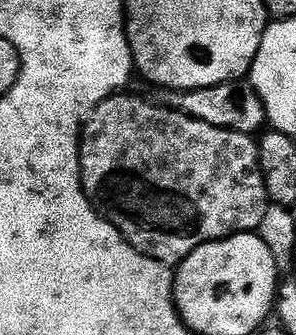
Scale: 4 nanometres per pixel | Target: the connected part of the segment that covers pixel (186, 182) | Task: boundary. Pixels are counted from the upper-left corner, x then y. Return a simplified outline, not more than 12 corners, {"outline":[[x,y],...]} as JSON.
{"outline":[[117,94],[80,185],[139,252],[179,265],[256,232],[252,136]]}

